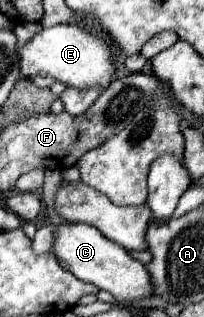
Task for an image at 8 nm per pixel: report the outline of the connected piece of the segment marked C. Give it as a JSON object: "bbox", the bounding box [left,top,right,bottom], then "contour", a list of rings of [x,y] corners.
{"bbox":[51,223,153,301],"contour":[[[59,223],[53,225],[53,243],[51,243],[51,253],[81,281],[85,283],[93,283],[99,289],[111,293],[115,299],[119,301],[137,301],[141,297],[149,297],[153,287],[149,285],[149,273],[145,273],[145,265],[141,265],[139,261],[131,259],[131,255],[117,243],[109,241],[107,237],[103,237],[97,229],[85,225],[85,223]]]}

